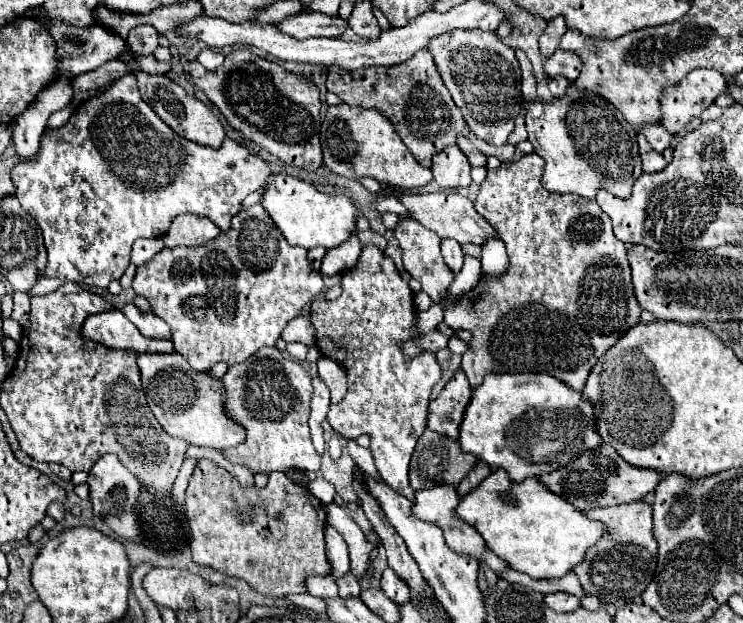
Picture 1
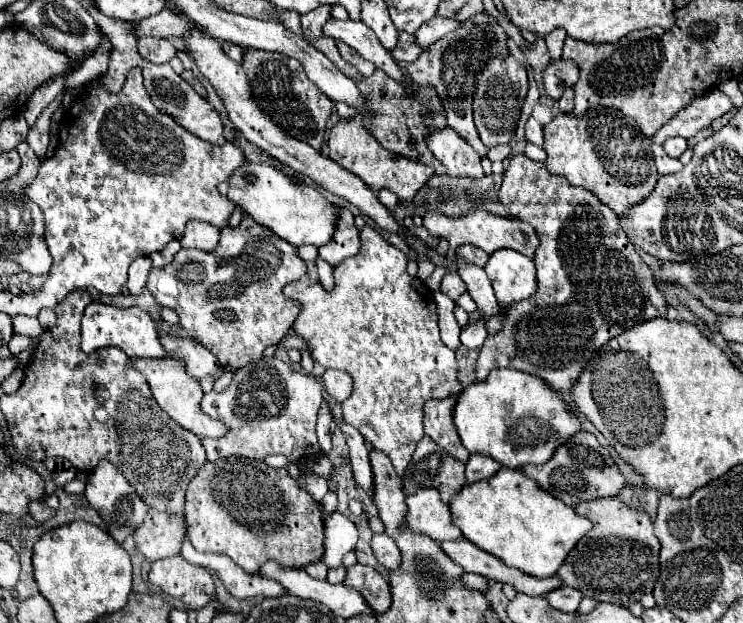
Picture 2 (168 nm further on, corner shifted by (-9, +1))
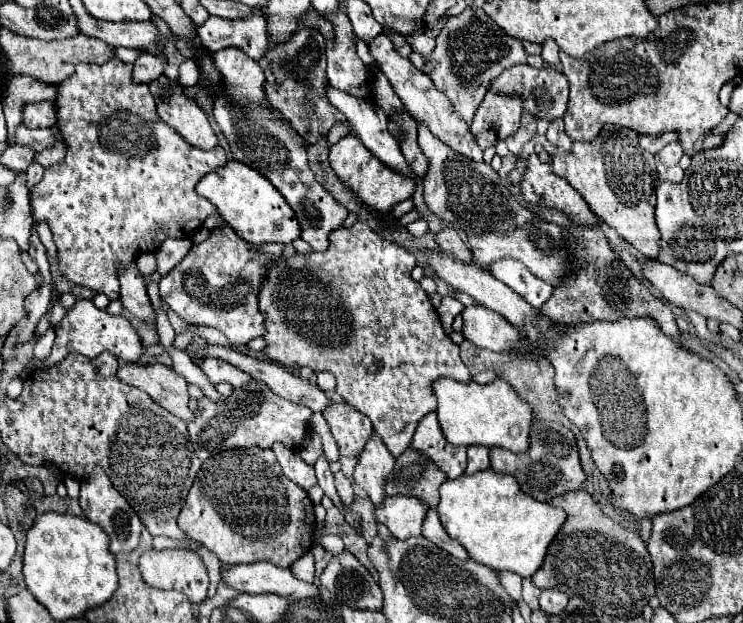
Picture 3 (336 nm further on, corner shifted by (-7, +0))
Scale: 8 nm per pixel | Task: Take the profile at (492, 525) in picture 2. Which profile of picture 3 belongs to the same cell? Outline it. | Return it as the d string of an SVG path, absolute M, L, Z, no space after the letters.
M495 470L447 480L439 494L437 514L449 536L459 540L475 562L495 570L511 570L521 578L531 578L541 568L549 542L565 524L561 508L529 498L513 476L497 474Z

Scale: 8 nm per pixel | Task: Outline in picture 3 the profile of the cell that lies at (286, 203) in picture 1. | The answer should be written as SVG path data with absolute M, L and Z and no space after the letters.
M229 160L225 166L209 172L197 184L197 194L207 198L217 208L221 218L237 232L237 236L251 244L291 244L301 236L297 216L293 214L285 198L279 194L279 190L261 172L245 166L243 162Z

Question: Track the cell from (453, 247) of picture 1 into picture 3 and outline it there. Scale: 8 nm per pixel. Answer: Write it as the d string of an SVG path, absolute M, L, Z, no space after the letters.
M473 304L463 310L463 336L479 348L505 352L519 346L519 330L509 326L501 314Z

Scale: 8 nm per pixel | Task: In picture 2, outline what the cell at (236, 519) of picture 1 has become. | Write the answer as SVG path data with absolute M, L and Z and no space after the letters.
M229 457L215 463L207 461L187 487L185 523L187 539L197 551L229 555L247 573L257 573L259 567L269 559L275 559L287 567L301 569L319 561L323 555L323 519L317 511L315 499L297 485L287 469L275 469L263 459Z

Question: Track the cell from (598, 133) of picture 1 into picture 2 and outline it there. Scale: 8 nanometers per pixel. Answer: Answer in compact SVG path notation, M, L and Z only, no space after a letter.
M591 109L583 117L559 113L545 125L543 149L547 151L545 167L551 173L563 175L571 185L595 193L595 197L619 217L651 195L659 179L651 155L651 141L639 133L635 121L615 109Z

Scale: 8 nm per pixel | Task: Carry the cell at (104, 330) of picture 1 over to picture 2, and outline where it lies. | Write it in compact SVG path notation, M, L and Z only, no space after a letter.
M89 303L83 313L81 323L81 349L85 353L93 353L103 347L119 347L127 353L127 357L165 357L163 347L159 343L159 333L155 333L155 321L149 317L149 313L141 307L129 307L119 309L103 303Z

